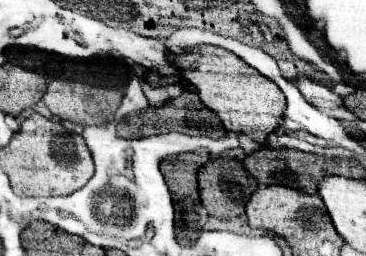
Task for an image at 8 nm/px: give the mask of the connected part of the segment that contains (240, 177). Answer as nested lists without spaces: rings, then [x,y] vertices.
[[[215,159],[207,161],[199,169],[199,193],[201,203],[207,209],[211,217],[219,219],[231,219],[231,217],[243,217],[245,215],[245,203],[249,201],[251,193],[257,189],[257,181],[241,167],[235,159]]]

